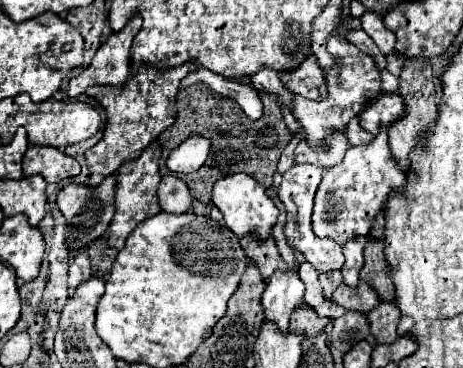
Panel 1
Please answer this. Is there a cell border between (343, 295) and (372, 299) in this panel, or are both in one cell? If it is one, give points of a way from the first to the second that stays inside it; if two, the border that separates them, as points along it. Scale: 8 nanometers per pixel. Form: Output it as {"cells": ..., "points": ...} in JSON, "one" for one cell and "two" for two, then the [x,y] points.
{"cells":"one","points":[[356,303]]}

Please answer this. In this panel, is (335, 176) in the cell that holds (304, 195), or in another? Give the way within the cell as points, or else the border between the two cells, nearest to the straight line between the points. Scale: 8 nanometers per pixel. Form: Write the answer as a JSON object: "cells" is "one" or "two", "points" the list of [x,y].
{"cells":"two","points":[[325,168],[320,186],[315,194],[311,216],[312,227],[314,233],[319,238],[332,238],[333,242],[341,243],[341,246],[343,246]]}

